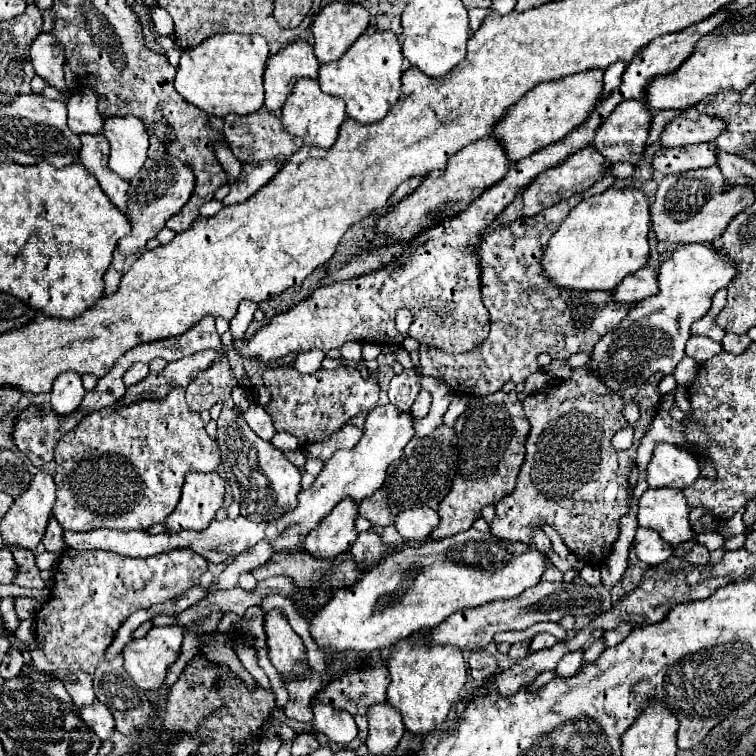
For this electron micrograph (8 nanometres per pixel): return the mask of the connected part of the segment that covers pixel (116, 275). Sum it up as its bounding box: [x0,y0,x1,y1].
[104,268,122,296]

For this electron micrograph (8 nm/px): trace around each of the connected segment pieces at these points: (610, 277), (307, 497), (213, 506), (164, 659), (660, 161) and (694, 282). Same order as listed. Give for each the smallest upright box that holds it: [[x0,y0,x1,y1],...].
[[544,184,650,290],[268,404,414,552],[168,472,224,532],[122,626,184,690],[652,144,716,176],[590,244,738,390]]

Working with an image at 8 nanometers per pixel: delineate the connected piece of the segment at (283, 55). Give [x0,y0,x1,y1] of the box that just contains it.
[264,42,318,112]

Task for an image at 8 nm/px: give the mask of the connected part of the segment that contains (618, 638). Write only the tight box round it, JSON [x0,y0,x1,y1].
[604,624,632,646]

